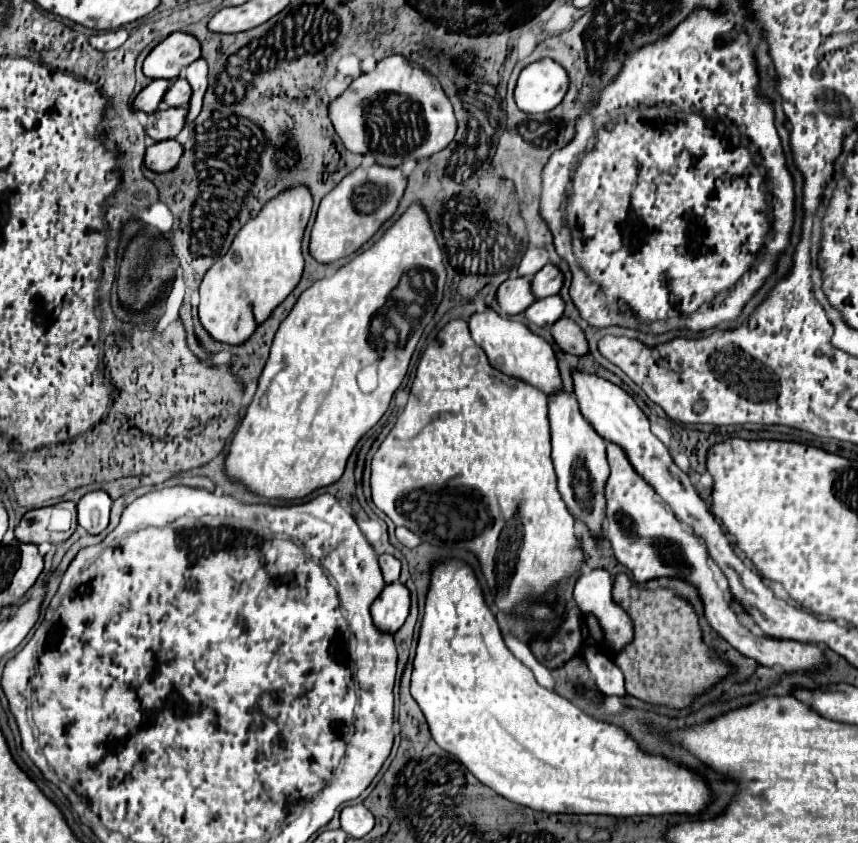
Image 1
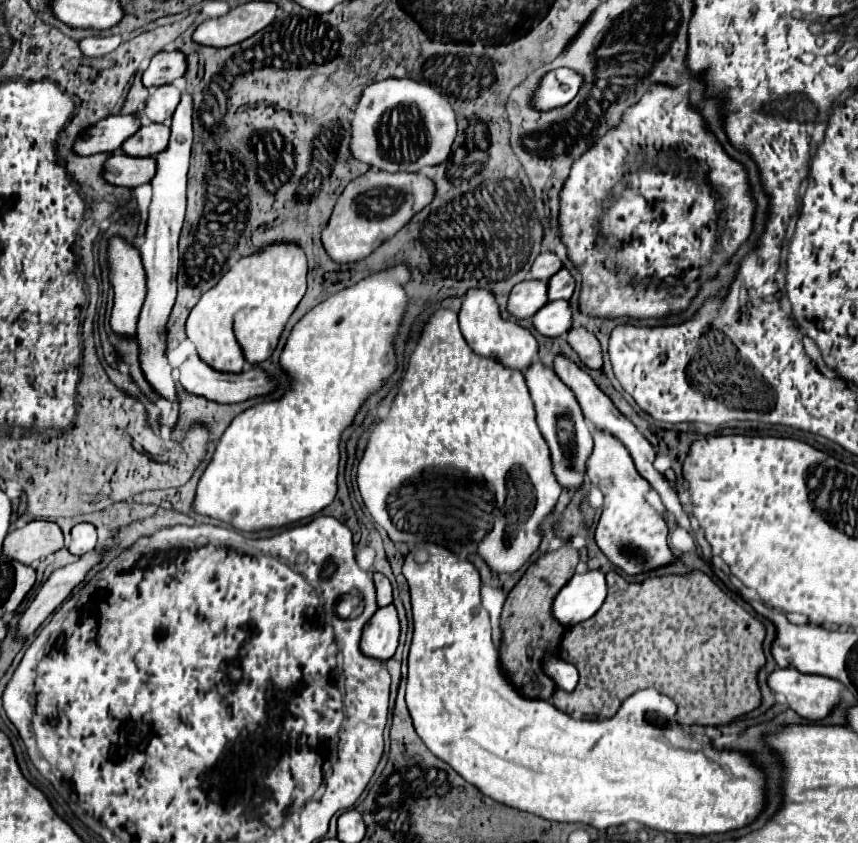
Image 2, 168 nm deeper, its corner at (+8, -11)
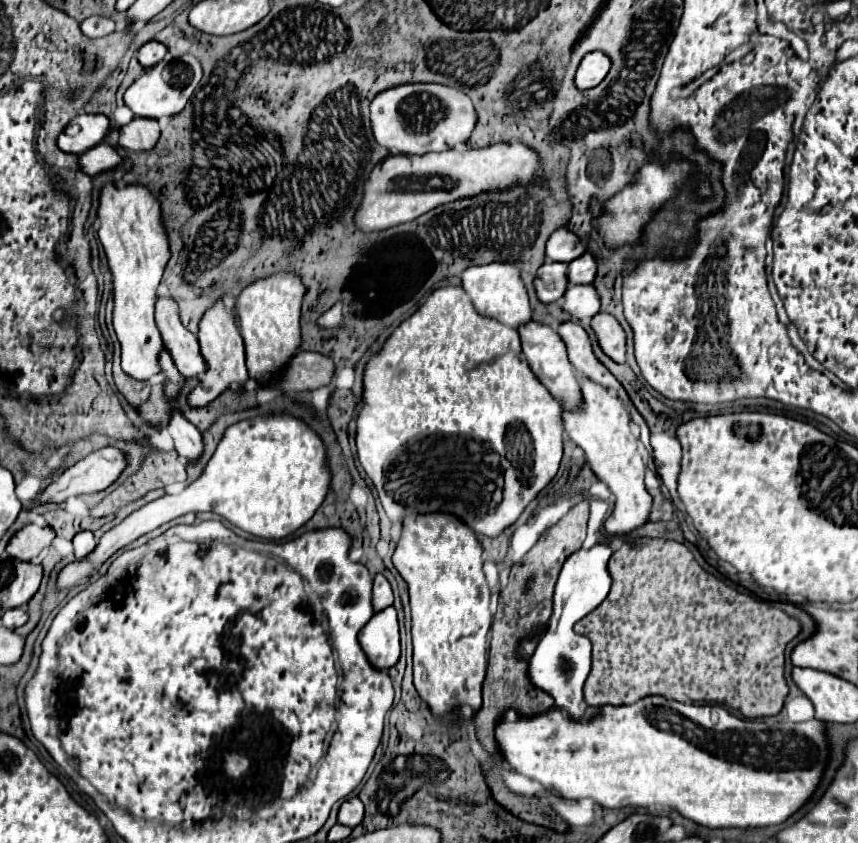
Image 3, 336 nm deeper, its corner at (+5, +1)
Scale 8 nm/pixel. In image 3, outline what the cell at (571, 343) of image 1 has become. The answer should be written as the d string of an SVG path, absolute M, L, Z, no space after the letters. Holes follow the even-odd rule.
M598 313L592 317L590 321L592 331L596 333L598 345L602 347L602 351L616 363L624 363L626 361L626 335L622 331L622 327L618 325L618 321L608 315L608 313Z

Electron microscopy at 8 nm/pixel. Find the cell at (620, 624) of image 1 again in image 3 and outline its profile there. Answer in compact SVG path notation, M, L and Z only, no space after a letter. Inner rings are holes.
M594 545L590 551L580 549L566 559L554 589L552 617L538 641L536 651L530 657L530 679L534 681L534 685L546 689L546 693L554 697L556 705L564 707L566 713L574 715L574 719L582 717L580 703L584 702L583 686L591 670L592 644L588 639L576 635L572 627L606 599L610 591L610 555L612 549L608 545Z

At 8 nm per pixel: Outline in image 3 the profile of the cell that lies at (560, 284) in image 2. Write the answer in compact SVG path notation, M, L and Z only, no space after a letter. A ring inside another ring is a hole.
M584 253L582 257L568 263L566 277L570 283L576 283L576 285L592 283L594 275L596 275L596 261L594 257L590 257L590 253Z

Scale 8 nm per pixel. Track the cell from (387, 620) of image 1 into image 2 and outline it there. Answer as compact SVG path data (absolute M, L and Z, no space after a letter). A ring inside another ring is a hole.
M393 605L377 609L377 613L367 621L361 635L361 653L379 661L387 661L395 655L399 643L399 619Z

